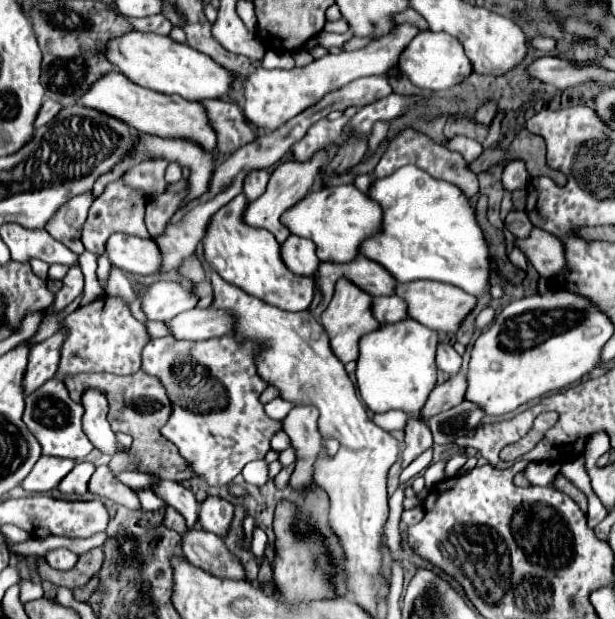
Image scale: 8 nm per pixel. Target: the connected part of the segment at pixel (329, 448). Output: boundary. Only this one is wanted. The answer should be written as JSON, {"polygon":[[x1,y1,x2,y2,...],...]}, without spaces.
{"polygon":[[315,406,291,408,283,420,283,430,291,438,295,450,295,470,289,478,289,484,297,490,307,490,313,484,313,466,321,452,329,458,337,454,339,442,335,438,323,438,317,426,319,410]]}

